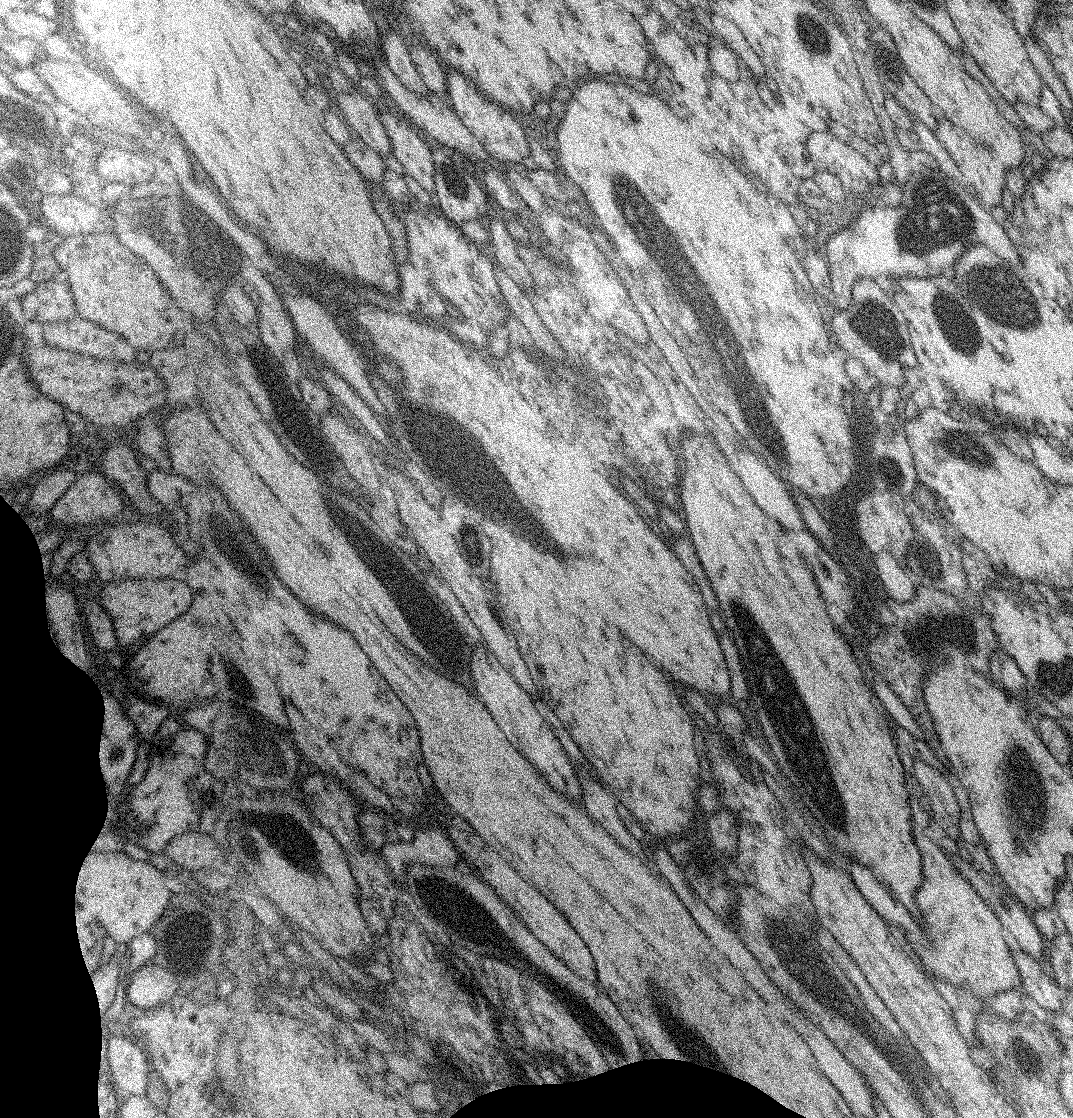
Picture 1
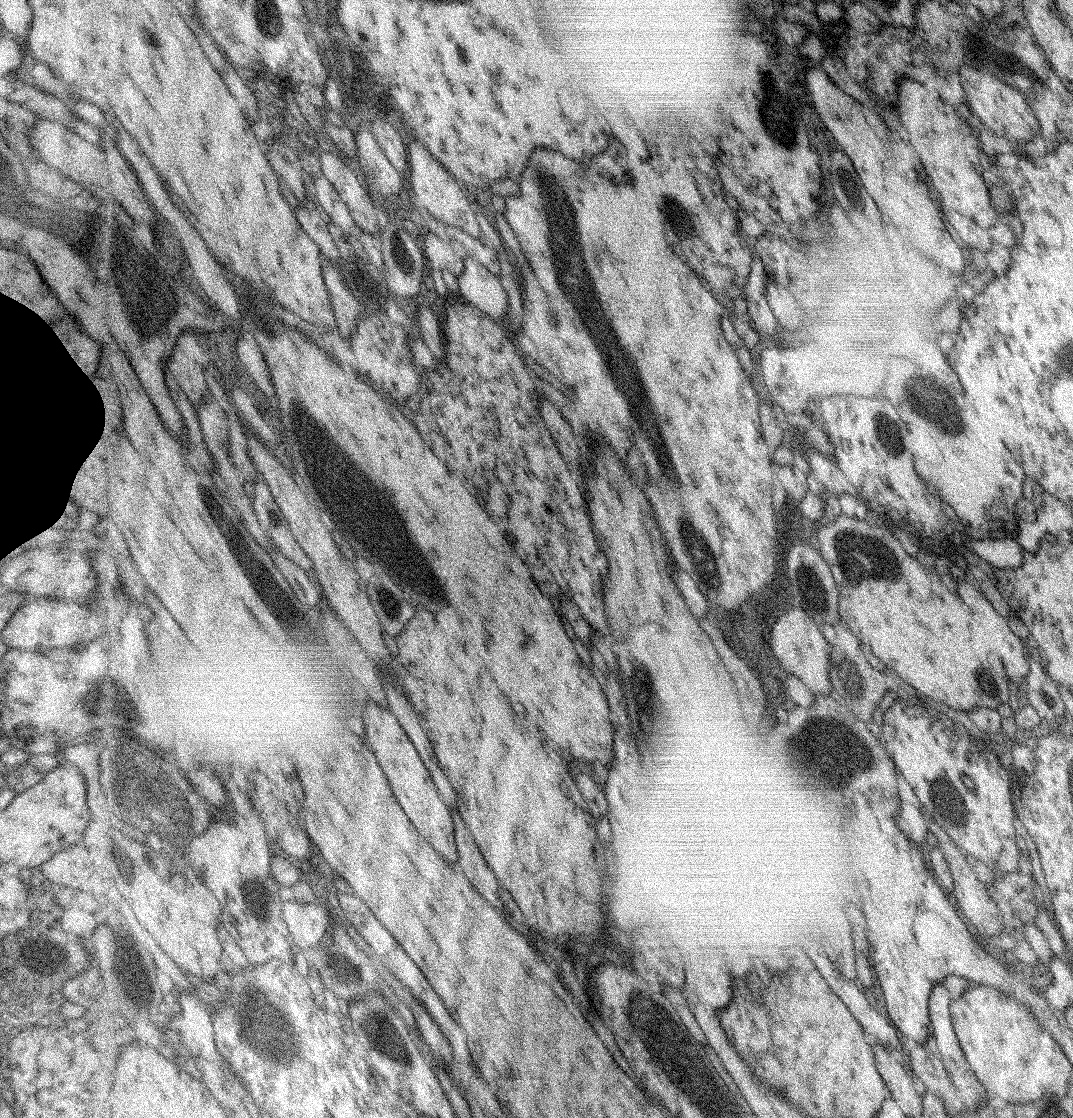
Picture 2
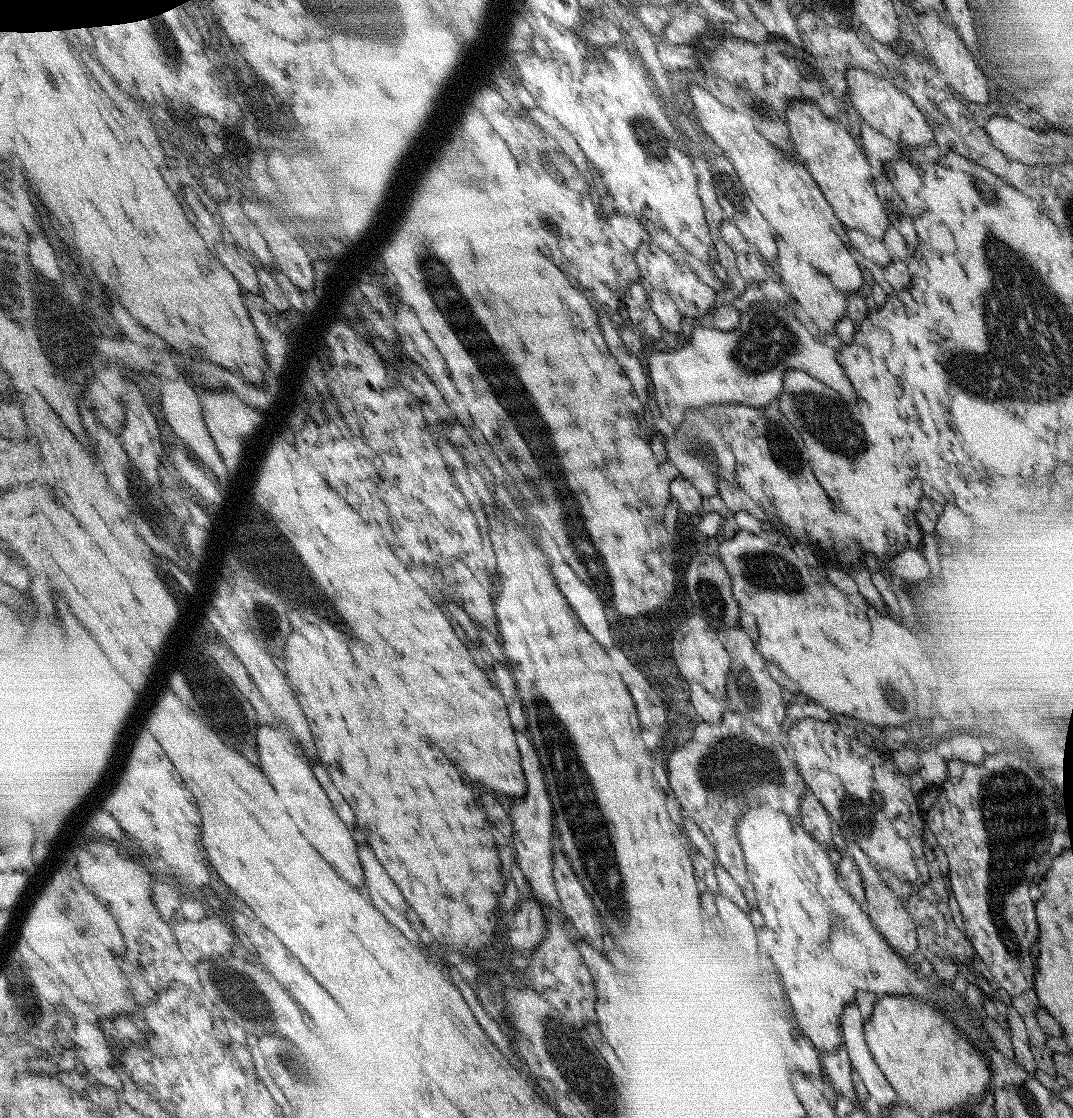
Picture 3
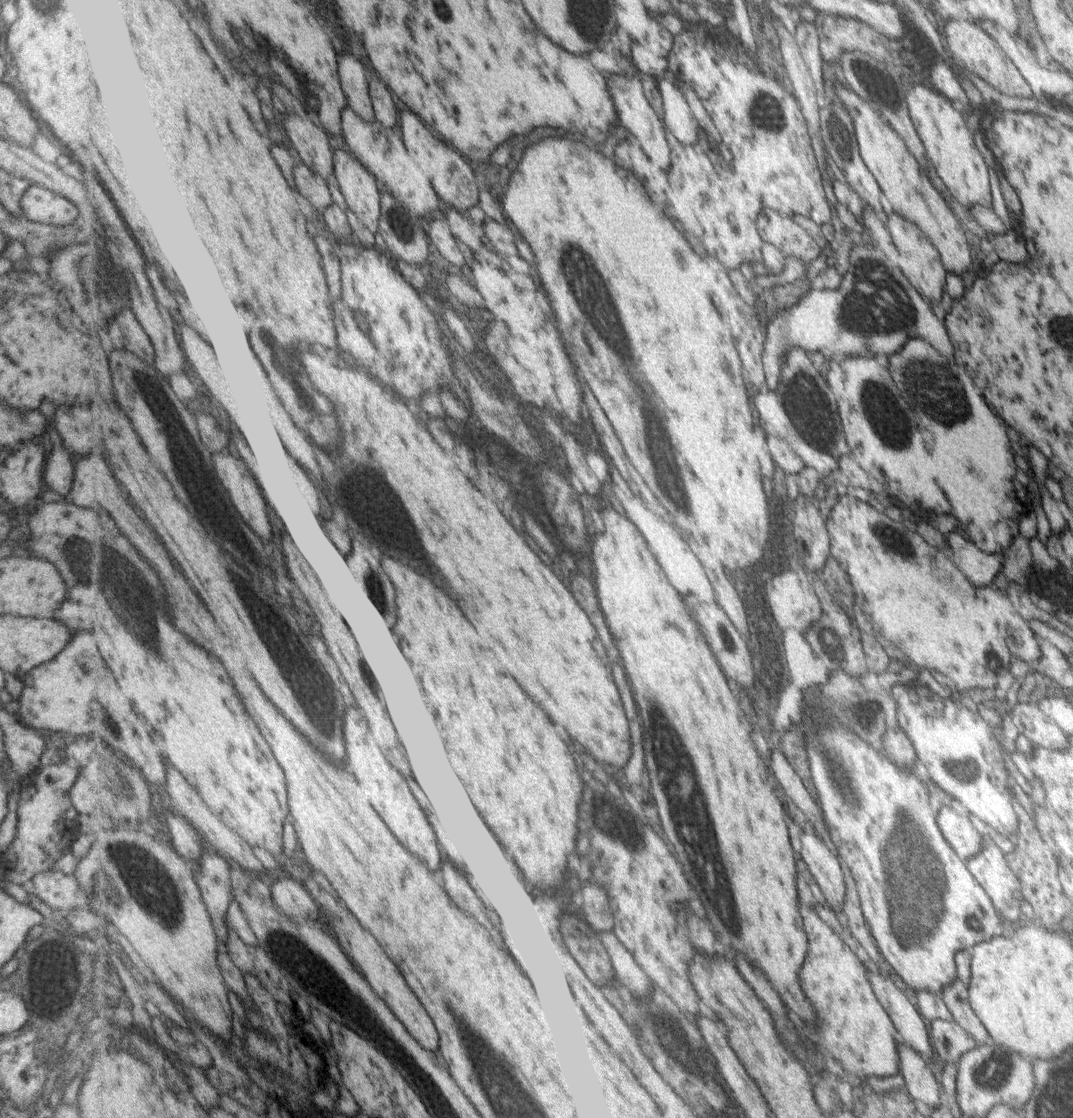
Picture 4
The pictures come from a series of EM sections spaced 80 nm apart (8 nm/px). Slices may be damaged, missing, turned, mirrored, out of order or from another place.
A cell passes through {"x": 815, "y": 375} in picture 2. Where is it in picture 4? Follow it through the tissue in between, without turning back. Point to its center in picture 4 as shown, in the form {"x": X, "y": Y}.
{"x": 875, "y": 310}

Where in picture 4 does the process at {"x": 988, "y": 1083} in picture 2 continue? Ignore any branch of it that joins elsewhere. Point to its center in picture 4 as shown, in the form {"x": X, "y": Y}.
{"x": 1036, "y": 997}

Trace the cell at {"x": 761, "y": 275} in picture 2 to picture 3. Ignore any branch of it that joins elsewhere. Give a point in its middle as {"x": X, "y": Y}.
{"x": 642, "y": 318}

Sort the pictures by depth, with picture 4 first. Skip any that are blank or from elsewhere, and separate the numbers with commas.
4, 1, 3, 2

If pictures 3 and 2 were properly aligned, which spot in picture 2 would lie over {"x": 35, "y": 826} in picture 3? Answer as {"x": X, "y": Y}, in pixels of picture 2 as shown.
{"x": 92, "y": 774}

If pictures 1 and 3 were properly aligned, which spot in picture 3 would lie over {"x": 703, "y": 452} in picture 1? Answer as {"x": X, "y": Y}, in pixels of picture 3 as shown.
{"x": 510, "y": 552}

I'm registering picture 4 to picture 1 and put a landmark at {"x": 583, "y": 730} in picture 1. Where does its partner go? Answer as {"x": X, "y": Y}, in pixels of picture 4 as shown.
{"x": 481, "y": 789}

